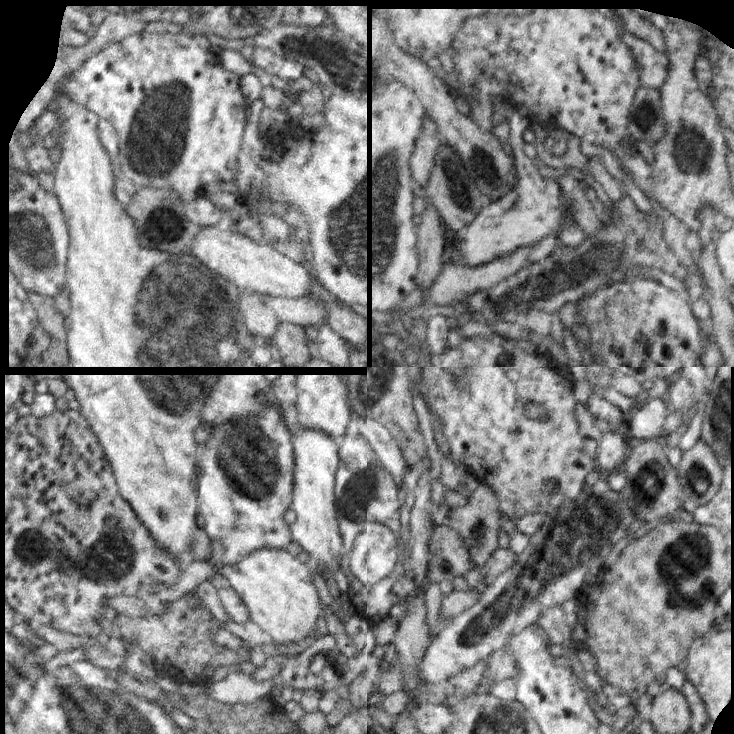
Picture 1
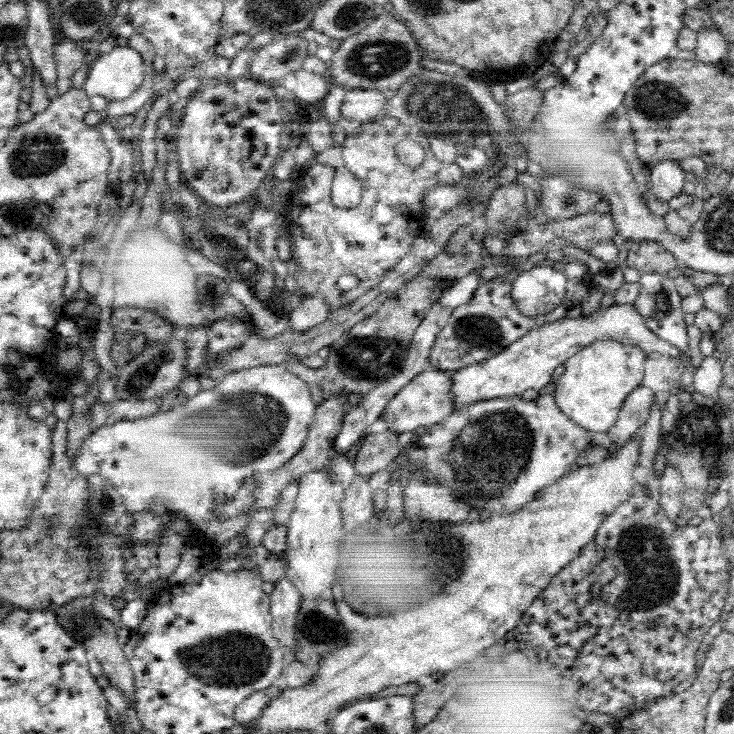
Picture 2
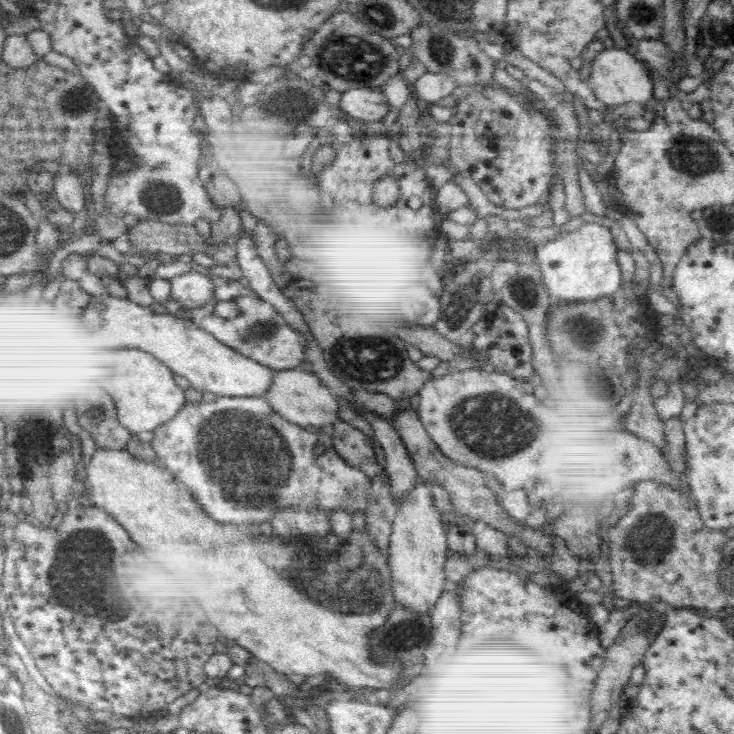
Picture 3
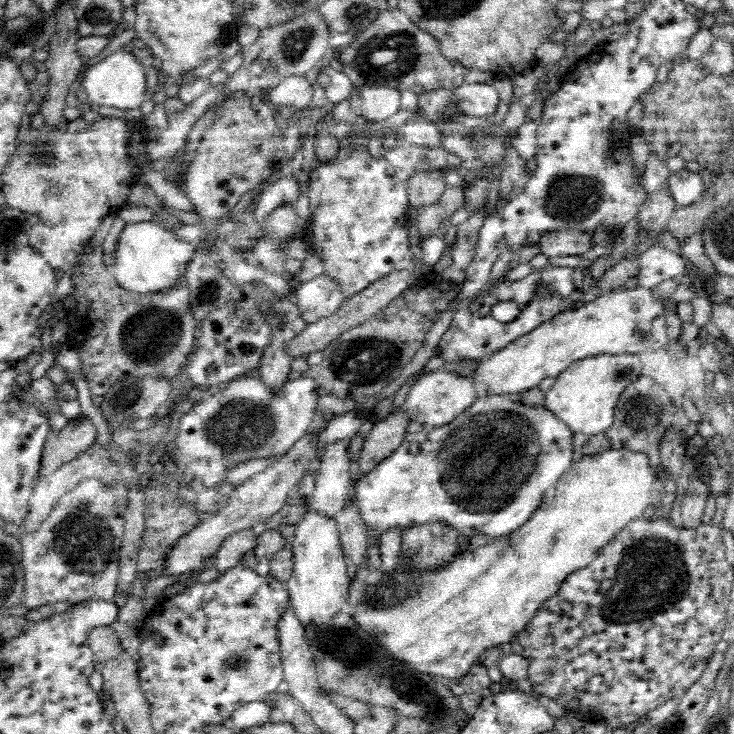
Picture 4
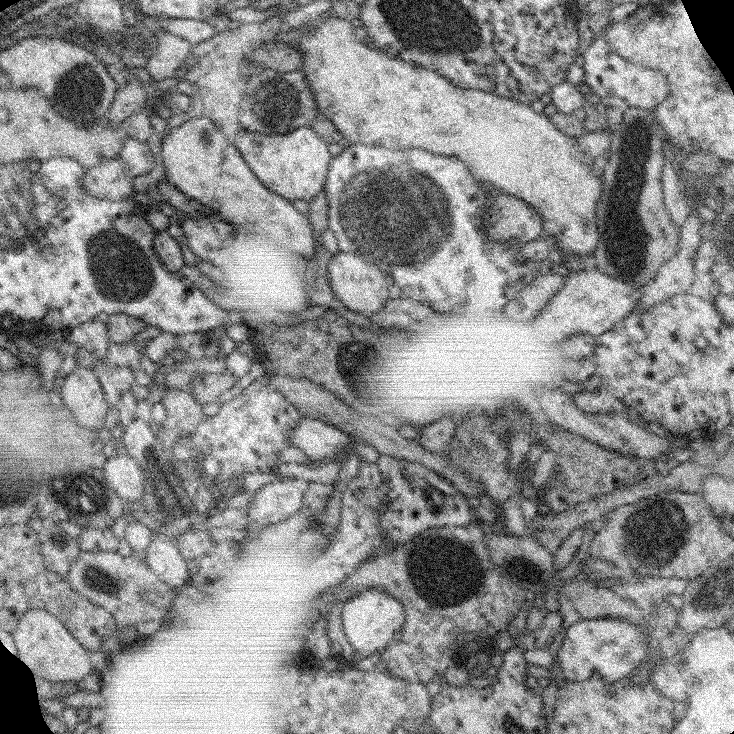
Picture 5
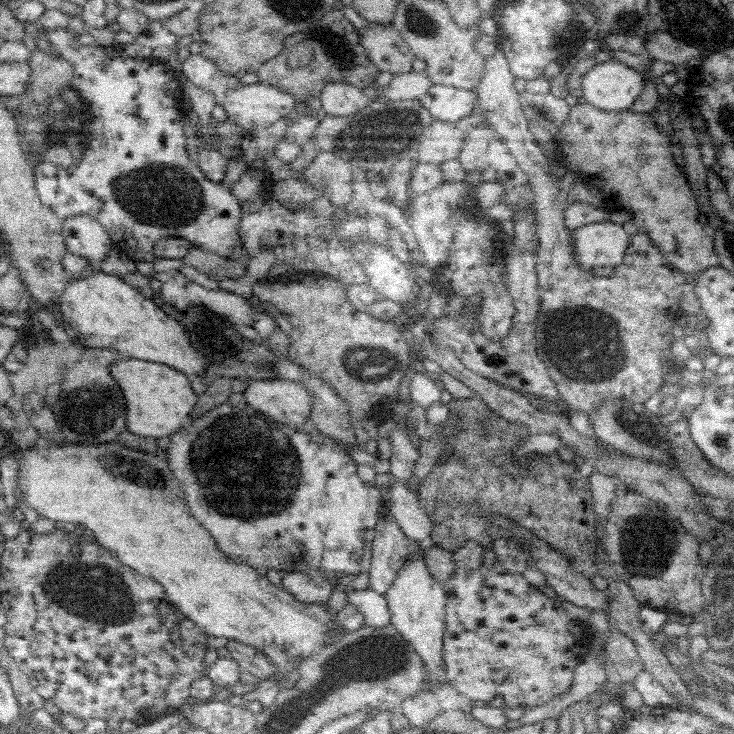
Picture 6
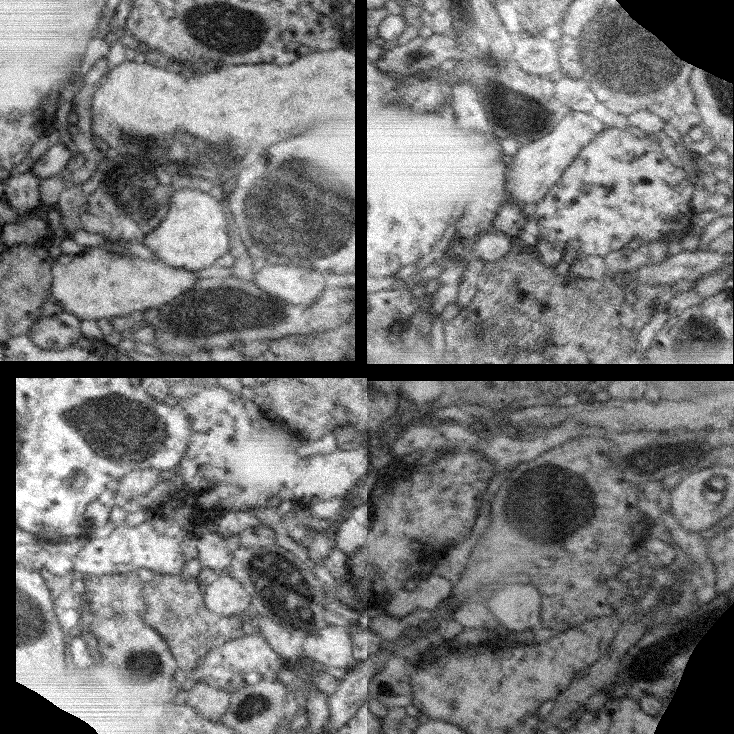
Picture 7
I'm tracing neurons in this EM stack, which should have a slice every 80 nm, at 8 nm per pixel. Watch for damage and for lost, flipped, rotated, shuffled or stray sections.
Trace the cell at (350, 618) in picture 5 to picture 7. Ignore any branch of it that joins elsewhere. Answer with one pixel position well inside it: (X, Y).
(516, 607)

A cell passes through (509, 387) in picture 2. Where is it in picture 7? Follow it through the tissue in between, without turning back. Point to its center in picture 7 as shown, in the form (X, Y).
(97, 283)

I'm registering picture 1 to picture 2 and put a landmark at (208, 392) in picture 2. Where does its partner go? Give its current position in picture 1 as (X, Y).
(408, 219)

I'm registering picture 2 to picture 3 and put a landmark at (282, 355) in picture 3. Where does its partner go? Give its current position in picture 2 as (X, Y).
(451, 355)

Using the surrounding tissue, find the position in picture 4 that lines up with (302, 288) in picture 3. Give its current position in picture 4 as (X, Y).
(431, 288)

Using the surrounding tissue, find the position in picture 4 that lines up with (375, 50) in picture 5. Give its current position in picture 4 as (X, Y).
(643, 524)

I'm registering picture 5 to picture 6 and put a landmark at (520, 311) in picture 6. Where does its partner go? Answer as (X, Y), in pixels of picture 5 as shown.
(390, 529)

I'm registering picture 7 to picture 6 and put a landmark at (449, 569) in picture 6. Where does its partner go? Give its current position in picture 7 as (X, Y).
(536, 228)

